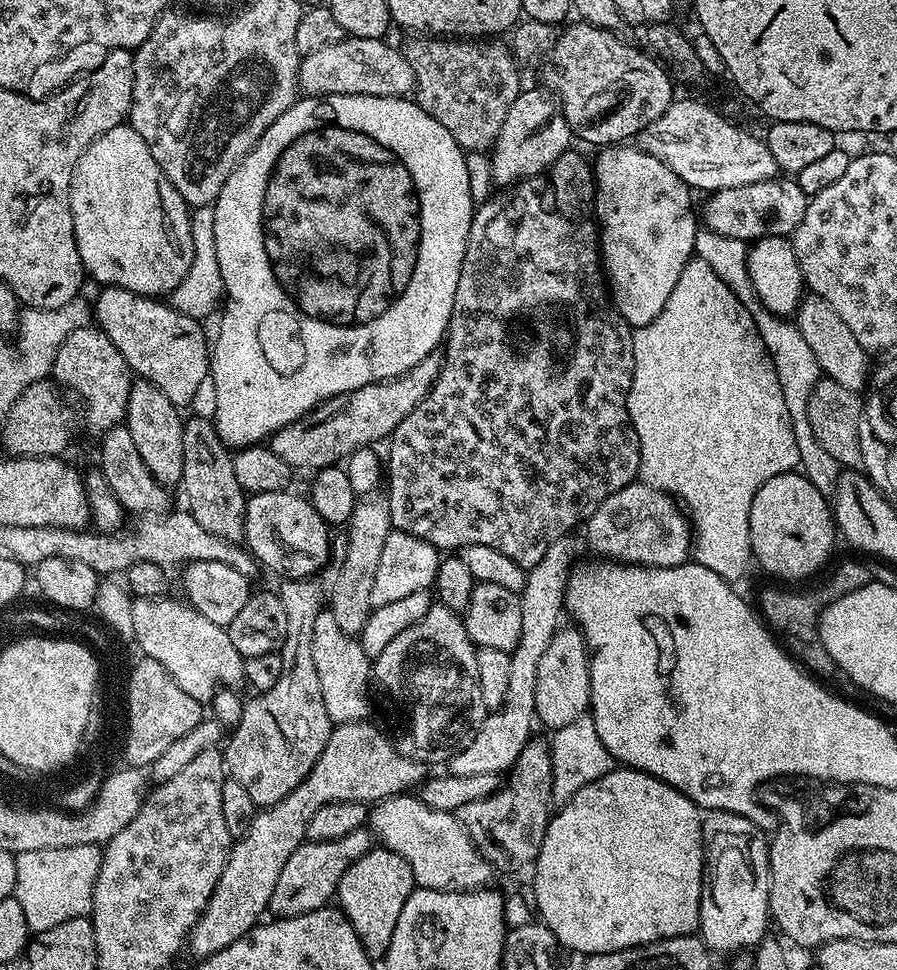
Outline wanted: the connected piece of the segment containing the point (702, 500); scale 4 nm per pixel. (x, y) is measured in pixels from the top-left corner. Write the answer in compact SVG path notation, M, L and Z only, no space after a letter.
M699 258L688 260L681 270L672 293L665 300L665 306L653 321L637 327L632 332L633 346L630 349L634 354L634 370L632 371L632 385L628 391L628 420L634 426L638 446L640 447L640 476L653 487L664 489L669 494L677 497L685 496L692 507L691 519L694 521L695 531L702 533L706 544L700 544L702 565L714 570L720 577L729 582L737 582L752 560L752 543L749 542L750 530L748 529L748 515L750 506L754 502L754 494L770 478L778 474L793 471L799 465L798 442L794 438L794 426L790 422L790 414L786 410L786 398L782 398L782 386L778 382L778 374L762 338L758 334L758 326L752 317L753 309L743 304L732 292L732 287L718 274L714 274L714 266L710 262Z

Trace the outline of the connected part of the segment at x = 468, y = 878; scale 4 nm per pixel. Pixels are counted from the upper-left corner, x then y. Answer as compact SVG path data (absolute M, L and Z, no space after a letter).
M401 794L375 801L366 824L383 847L401 855L409 863L415 883L421 888L464 890L485 881L482 879L490 871L488 861L477 852L455 815L426 806L419 795Z

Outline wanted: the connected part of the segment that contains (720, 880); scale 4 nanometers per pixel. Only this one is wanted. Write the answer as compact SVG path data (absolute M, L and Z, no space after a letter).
M736 845L726 846L726 850L707 849L704 886L700 889L699 931L713 949L728 952L743 944L755 946L765 939L764 931L770 925L769 879L768 862L762 854L752 854L749 849Z

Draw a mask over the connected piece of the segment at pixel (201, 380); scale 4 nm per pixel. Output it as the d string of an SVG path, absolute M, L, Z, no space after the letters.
M105 287L101 292L104 293L97 298L96 304L94 300L94 318L100 331L108 335L114 346L118 346L118 350L126 358L128 367L133 373L143 373L153 384L157 384L177 408L187 409L187 404L195 402L200 387L203 384L205 387L210 376L210 336L204 333L204 328L200 325L203 323L197 317L182 314L167 303L155 304L158 303L155 299L137 296L135 292L110 287Z

